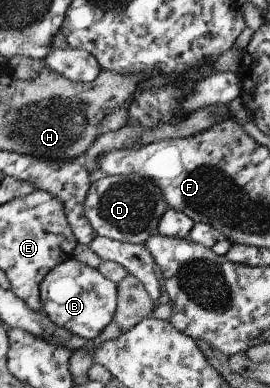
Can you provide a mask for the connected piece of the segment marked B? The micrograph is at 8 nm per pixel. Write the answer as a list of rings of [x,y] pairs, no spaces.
[[[74,257],[59,264],[59,269],[51,270],[51,277],[43,281],[43,312],[56,326],[63,327],[73,335],[83,339],[93,339],[114,321],[117,315],[118,283]]]

